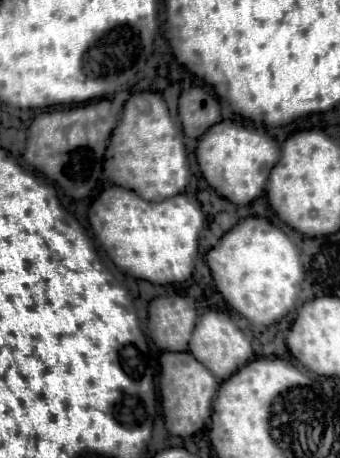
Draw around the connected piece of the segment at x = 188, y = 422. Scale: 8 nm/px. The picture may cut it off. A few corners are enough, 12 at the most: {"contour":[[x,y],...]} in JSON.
{"contour":[[191,353],[161,355],[161,407],[171,435],[211,417],[219,387]]}

